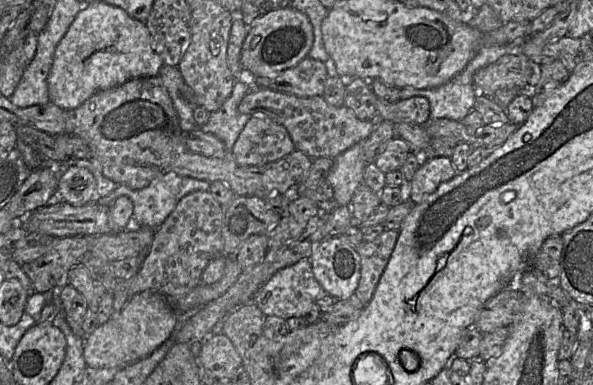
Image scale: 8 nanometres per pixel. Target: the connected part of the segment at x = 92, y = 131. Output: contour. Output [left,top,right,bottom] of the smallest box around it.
[65,78,313,200]

